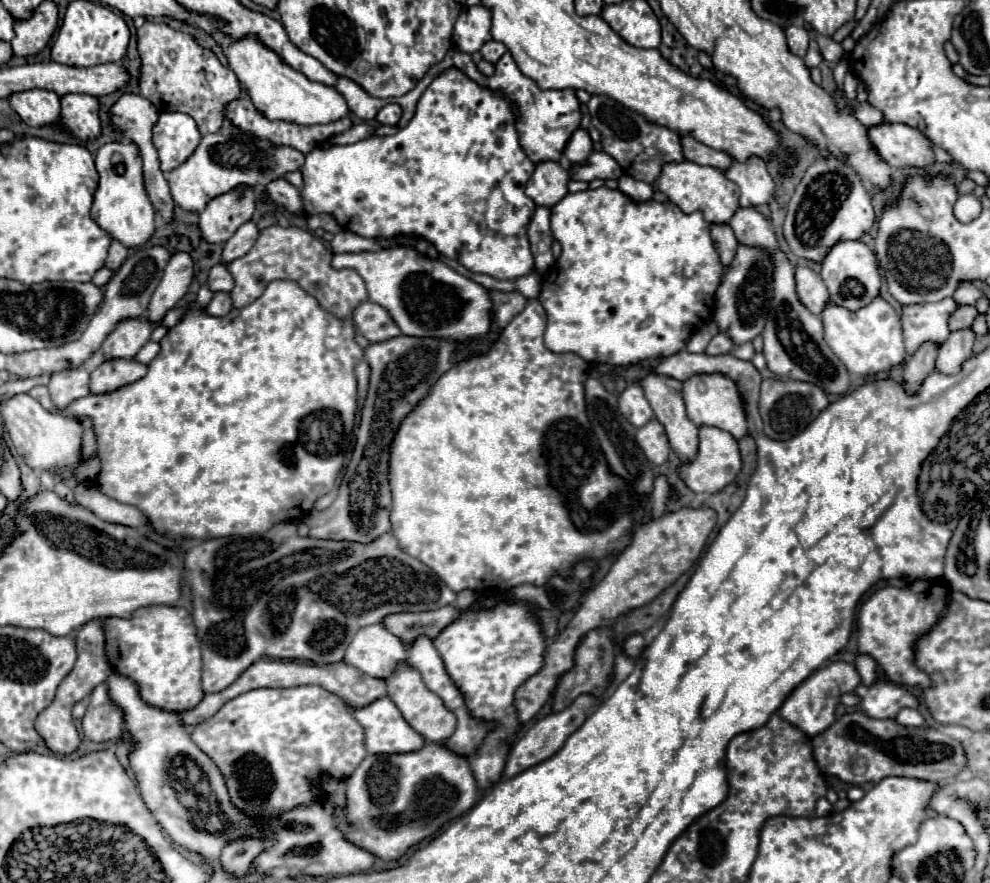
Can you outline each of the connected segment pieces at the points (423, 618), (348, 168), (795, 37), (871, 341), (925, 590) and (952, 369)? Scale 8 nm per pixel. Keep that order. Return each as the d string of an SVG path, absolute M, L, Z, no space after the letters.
M444 606L434 612L420 612L420 614L392 614L392 618L386 618L382 624L396 636L400 636L404 642L412 642L416 636L424 634L428 638L436 638L452 618L456 618L460 610L456 606Z
M448 68L444 70L442 74L438 74L432 84L424 90L424 94L420 96L418 104L416 104L416 114L412 116L412 120L408 122L408 126L404 126L402 130L398 130L394 136L370 136L370 138L364 138L356 144L348 144L348 146L330 146L330 148L314 148L312 152L306 154L306 160L304 164L300 166L300 172L302 172L302 180L304 180L304 186L300 190L300 198L304 202L304 208L306 212L312 216L312 214L332 214L338 224L344 228L344 230L352 230L354 234L360 234L364 238L392 238L392 236L398 236L398 234L404 234L404 236L422 236L426 238L428 242L432 242L436 246L436 250L446 256L446 258L452 258L452 260L458 260L464 268L468 268L470 272L480 272L480 274L488 274L492 278L498 278L498 280L514 280L514 278L520 278L524 274L528 274L532 268L534 268L534 258L532 258L532 252L530 252L530 244L528 244L528 236L526 236L526 230L522 230L520 234L516 236L504 236L504 234L498 234L494 230L490 230L486 224L484 224L484 206L486 206L486 198L490 196L490 192L494 188L500 188L502 190L502 184L504 182L510 182L514 186L520 186L522 192L520 196L526 198L524 194L524 188L526 188L526 182L534 170L534 164L532 160L524 154L522 146L520 146L520 136L518 136L518 130L516 130L516 108L514 104L498 90L490 90L486 86L480 86L476 84L472 78L468 78L460 68Z
M788 26L786 28L786 42L792 54L804 58L806 56L806 48L808 48L808 32L806 28L798 28L798 26Z
M880 296L856 312L850 312L848 308L828 300L824 310L820 312L820 320L824 324L826 344L840 358L840 362L846 366L850 374L856 374L856 376L878 374L882 370L896 366L906 356L900 318L894 312L894 308Z
M918 580L906 588L886 586L876 590L860 608L858 614L858 652L876 660L884 676L902 686L930 686L928 676L912 662L916 640L926 634L942 616L946 606L948 584L944 580Z
M972 328L950 332L948 340L938 350L936 368L942 374L956 374L960 370L962 362L972 356L972 346L974 346L974 330Z

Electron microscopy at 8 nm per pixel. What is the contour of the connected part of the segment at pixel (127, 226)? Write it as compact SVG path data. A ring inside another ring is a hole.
M108 142L96 152L96 170L100 182L94 194L92 220L104 228L114 240L124 242L124 246L134 248L144 244L154 232L154 208L144 188L142 158L134 142Z

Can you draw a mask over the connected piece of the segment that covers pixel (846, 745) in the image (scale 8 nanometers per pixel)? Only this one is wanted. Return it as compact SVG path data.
M848 712L840 720L836 720L830 728L826 728L822 734L816 734L812 738L812 748L814 748L816 762L818 760L828 762L828 766L820 766L820 770L824 774L838 776L842 782L854 784L854 786L860 786L866 782L876 784L888 776L904 776L904 778L940 782L940 780L956 778L968 764L964 746L938 728L904 728L904 726L896 724L894 720L876 720L862 712Z

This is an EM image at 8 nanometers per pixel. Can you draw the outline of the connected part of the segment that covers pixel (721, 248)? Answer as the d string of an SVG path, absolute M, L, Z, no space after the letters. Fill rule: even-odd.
M712 224L712 240L720 254L722 264L728 266L728 262L732 260L732 254L736 254L736 246L738 246L738 240L736 240L732 228L728 224Z

